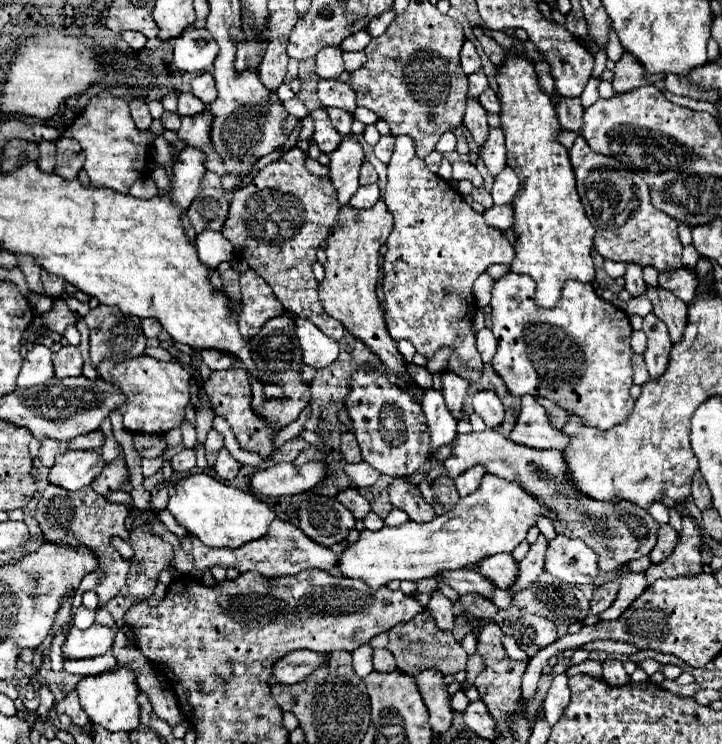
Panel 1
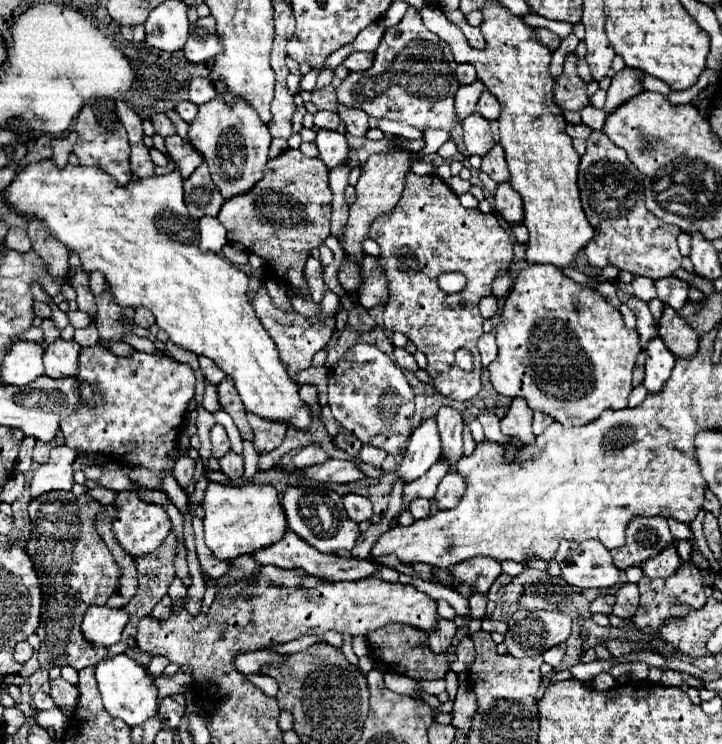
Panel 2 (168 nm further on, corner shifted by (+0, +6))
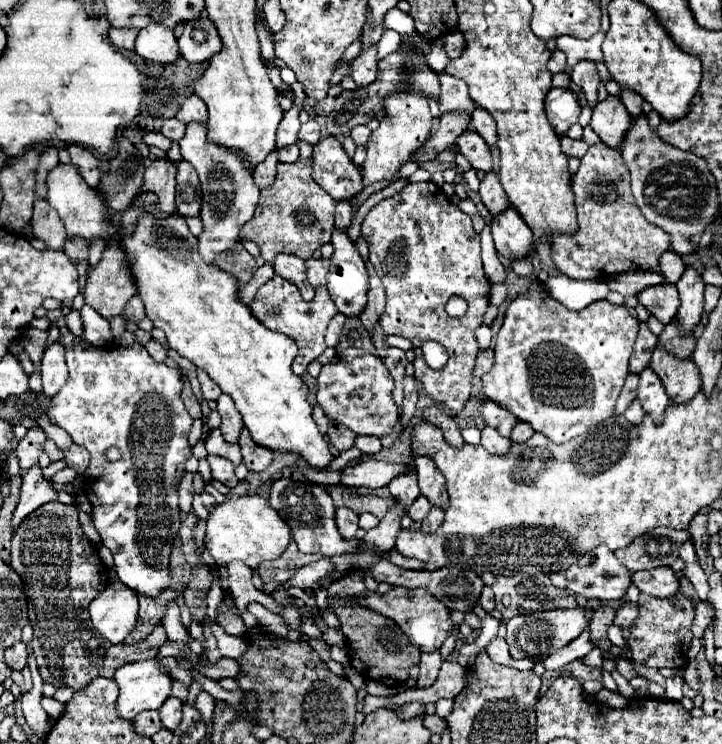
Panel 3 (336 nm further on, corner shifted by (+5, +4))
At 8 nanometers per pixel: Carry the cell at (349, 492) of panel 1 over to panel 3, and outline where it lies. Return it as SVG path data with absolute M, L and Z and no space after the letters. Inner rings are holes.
M340 506L336 510L336 524L338 524L338 530L344 538L352 538L358 530L358 514Z

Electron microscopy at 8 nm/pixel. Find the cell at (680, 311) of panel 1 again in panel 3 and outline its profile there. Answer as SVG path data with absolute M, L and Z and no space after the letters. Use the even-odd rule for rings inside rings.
M660 344L652 352L652 368L660 376L668 396L676 402L690 400L700 390L700 372L694 360L676 360L672 352L664 352Z

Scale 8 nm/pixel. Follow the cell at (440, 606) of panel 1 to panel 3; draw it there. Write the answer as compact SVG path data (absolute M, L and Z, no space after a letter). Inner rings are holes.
M436 650L436 652L430 652L430 654L422 654L422 660L420 660L420 676L418 676L418 682L416 686L418 688L428 688L434 684L436 676L438 676L438 670L442 666L442 654Z

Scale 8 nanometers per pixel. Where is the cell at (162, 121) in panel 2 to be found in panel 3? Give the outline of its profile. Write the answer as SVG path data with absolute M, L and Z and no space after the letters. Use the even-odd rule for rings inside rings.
M146 132L142 140L144 140L144 144L148 144L148 146L158 146L158 148L162 148L162 150L168 150L170 144L172 144L172 140L168 140L162 132Z

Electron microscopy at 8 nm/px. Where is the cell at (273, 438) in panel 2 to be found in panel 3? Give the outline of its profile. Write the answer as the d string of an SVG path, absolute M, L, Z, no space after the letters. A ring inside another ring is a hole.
M242 428L240 432L240 440L238 440L240 448L242 448L242 460L244 464L248 466L248 470L254 470L254 472L262 472L270 466L272 462L272 456L274 452L268 450L268 448L260 448L260 444L256 444L248 432L248 428Z

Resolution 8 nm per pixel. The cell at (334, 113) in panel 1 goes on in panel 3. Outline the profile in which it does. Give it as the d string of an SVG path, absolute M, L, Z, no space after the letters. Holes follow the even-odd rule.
M312 118L312 120L308 120L306 124L302 124L302 128L300 128L300 132L298 132L298 138L300 140L306 140L306 142L310 142L310 144L316 144L320 138L322 138L322 128L320 128L320 124Z

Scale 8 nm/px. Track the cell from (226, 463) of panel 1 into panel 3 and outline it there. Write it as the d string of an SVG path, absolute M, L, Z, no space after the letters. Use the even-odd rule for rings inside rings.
M208 456L206 460L208 460L210 468L212 468L212 478L214 480L222 482L228 488L232 488L232 486L238 484L238 478L234 474L234 464L230 460L224 460L220 456Z

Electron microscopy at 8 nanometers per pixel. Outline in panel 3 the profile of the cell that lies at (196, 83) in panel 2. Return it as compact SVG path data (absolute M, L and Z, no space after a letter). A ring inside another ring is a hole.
M192 94L184 100L184 104L180 106L176 118L186 122L186 124L188 122L206 122L208 120L208 108L206 108L204 100L200 100L196 94Z

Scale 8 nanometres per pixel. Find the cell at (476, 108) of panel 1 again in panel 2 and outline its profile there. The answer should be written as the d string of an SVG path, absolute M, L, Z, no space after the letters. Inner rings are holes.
M471 114L469 118L465 118L463 132L465 132L463 140L465 140L467 154L485 156L495 146L489 122L485 118L481 118L479 114Z

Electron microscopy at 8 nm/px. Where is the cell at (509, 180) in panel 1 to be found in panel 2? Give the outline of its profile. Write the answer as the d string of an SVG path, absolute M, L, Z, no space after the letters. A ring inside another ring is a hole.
M509 182L497 186L495 194L495 210L507 224L521 224L523 222L523 200L511 188Z

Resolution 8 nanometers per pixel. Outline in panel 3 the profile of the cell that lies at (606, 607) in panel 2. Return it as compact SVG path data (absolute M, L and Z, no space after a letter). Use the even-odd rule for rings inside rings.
M606 604L600 606L594 612L594 616L592 616L592 622L590 622L590 638L602 650L608 650L610 648L610 640L606 636L606 630L612 626L612 620L614 620L614 608L610 608Z

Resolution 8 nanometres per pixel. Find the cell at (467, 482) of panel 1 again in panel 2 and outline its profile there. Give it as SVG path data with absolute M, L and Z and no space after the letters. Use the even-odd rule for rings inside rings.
M451 472L447 474L439 488L437 488L437 494L435 494L435 502L437 502L437 508L439 510L449 510L453 506L457 506L457 502L461 500L461 494L465 490L465 480L457 474L457 472Z

